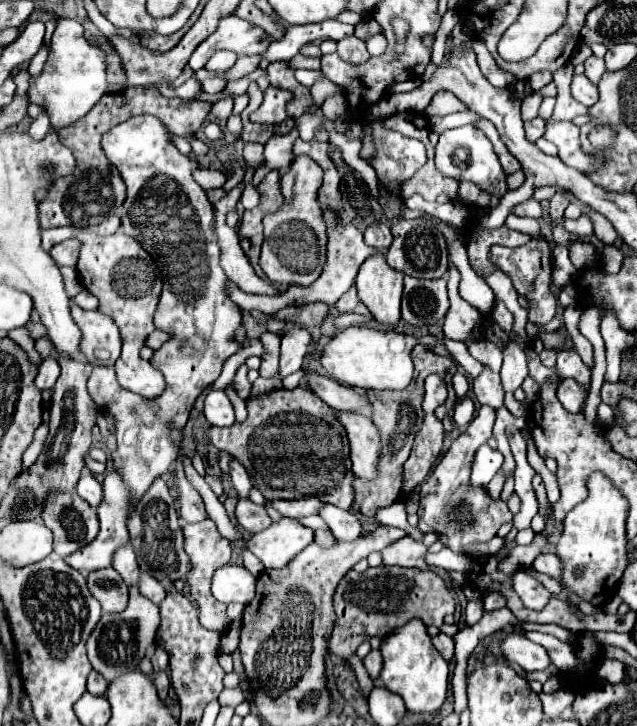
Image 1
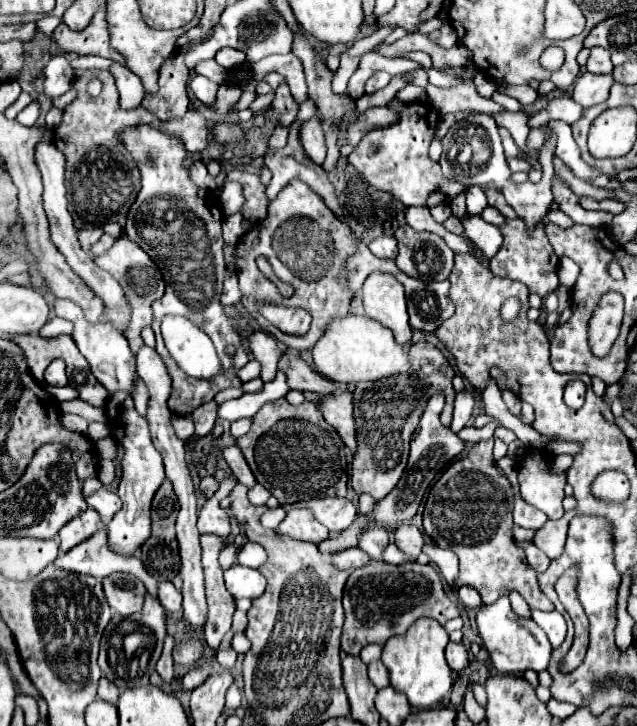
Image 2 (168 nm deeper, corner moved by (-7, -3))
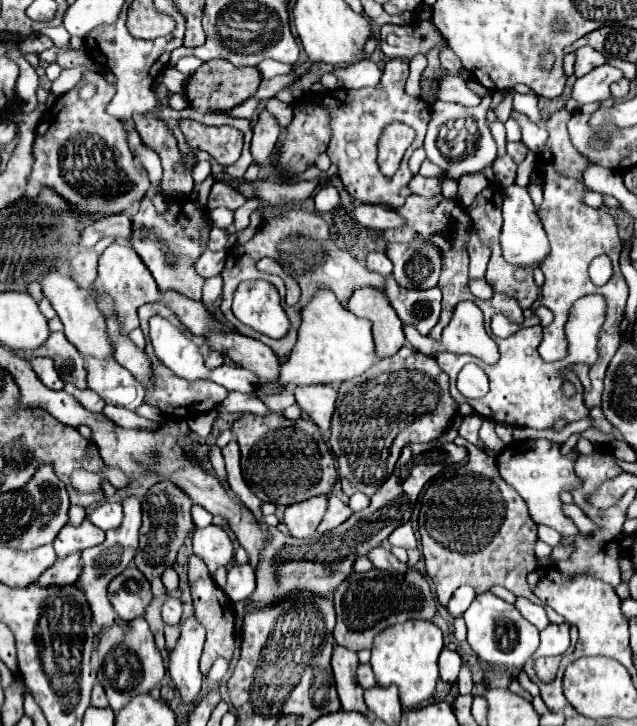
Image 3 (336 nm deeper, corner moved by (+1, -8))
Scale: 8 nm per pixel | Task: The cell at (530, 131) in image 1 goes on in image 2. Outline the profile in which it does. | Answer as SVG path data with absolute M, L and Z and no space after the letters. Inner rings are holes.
M536 127L536 129L530 129L528 133L528 149L540 149L544 145L544 131L542 127Z

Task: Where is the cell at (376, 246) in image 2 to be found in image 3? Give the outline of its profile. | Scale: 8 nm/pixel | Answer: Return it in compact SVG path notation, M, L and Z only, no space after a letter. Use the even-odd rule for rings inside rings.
M370 252L366 258L366 266L368 266L368 270L384 274L384 276L392 274L392 262L388 260L388 256L384 252Z

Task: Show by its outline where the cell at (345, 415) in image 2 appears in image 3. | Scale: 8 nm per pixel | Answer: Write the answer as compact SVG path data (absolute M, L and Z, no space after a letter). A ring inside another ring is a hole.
M328 384L300 386L294 390L294 396L296 404L320 426L320 430L328 432L336 402L336 388Z

